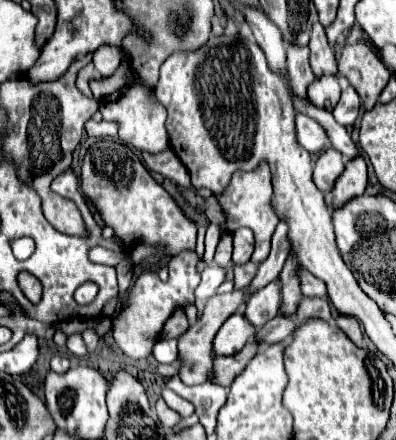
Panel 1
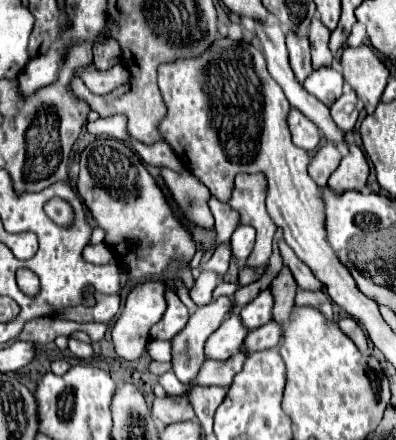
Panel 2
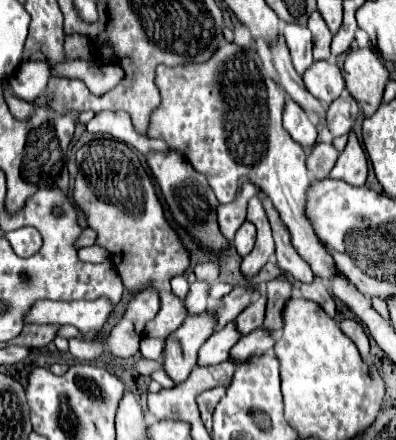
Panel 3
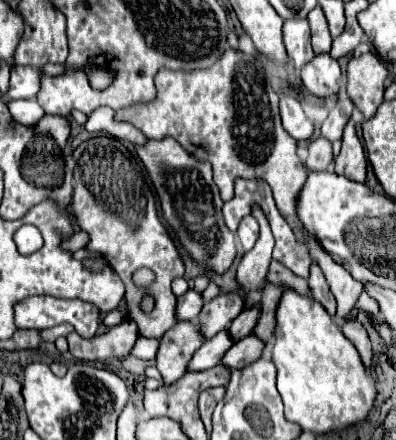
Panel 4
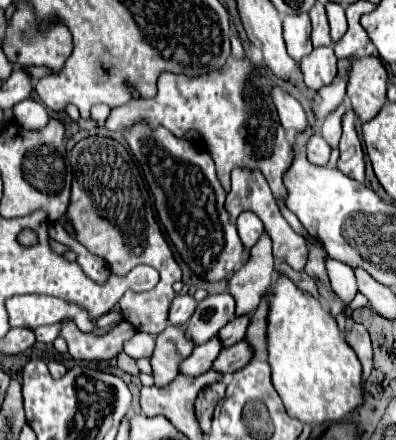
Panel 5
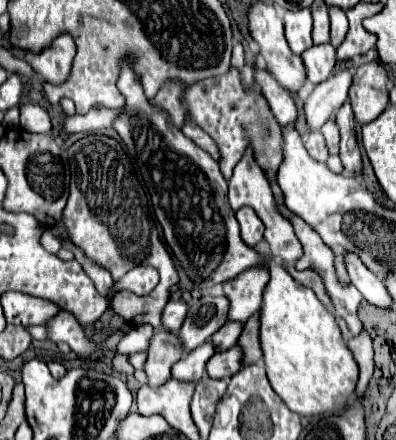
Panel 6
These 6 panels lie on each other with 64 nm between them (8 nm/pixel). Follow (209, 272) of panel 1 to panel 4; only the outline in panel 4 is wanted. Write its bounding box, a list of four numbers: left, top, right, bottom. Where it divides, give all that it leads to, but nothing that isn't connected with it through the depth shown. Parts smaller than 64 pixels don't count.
[176,288,204,320]

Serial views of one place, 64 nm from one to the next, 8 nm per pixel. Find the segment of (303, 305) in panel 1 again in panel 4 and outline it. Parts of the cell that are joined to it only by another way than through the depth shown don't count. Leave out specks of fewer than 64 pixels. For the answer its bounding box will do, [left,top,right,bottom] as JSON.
[308,262,336,314]

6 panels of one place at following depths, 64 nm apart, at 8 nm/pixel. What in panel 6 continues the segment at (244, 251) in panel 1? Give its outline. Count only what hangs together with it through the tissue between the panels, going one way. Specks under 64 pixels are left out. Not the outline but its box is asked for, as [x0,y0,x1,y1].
[236,208,264,246]

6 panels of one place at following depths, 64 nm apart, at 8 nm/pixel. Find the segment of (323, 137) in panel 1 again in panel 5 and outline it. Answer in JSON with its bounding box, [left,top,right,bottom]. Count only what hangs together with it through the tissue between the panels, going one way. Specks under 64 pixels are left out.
[272,86,308,134]

